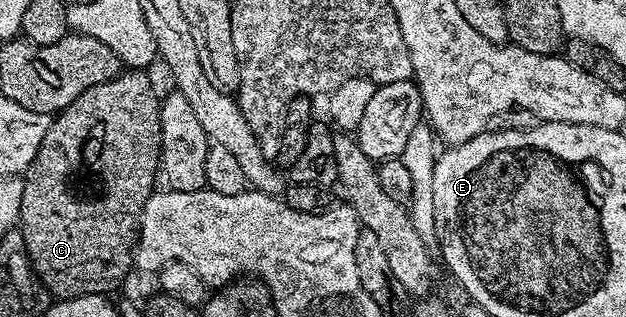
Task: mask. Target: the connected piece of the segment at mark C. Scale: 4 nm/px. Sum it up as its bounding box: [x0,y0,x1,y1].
[17,68,163,299]

